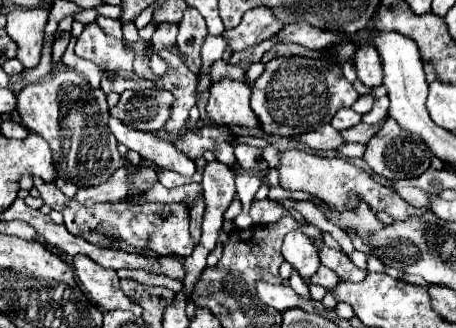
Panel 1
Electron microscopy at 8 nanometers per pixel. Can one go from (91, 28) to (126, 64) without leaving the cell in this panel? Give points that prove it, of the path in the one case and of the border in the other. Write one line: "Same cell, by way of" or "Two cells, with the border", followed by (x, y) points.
Same cell, by way of (115, 55)

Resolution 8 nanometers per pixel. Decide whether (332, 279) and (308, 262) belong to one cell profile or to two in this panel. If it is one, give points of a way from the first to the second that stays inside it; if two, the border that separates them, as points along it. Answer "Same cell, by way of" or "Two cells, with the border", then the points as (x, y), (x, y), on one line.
Two cells, with the border (309, 284), (309, 278), (314, 273), (316, 273), (318, 267), (320, 267), (321, 264)

